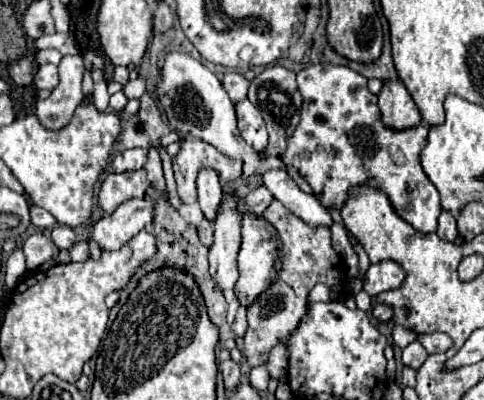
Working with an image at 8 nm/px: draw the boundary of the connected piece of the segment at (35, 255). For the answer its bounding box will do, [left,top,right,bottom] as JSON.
[22,232,56,270]

